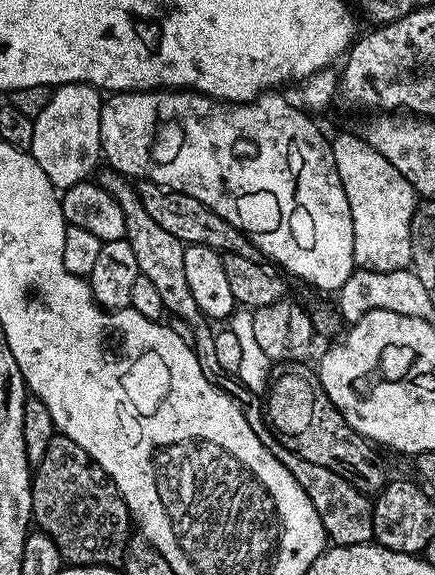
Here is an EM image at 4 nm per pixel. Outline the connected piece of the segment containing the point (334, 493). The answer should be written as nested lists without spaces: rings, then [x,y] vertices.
[[[113,169],[105,170],[97,172],[96,182],[114,198],[116,205],[120,205],[120,209],[124,209],[125,239],[128,245],[132,245],[132,254],[136,257],[138,273],[148,277],[148,281],[152,281],[152,286],[160,293],[163,308],[169,314],[171,311],[180,322],[190,326],[190,331],[194,334],[192,346],[200,361],[200,369],[204,377],[208,377],[210,383],[219,387],[228,398],[238,404],[252,433],[256,433],[256,437],[260,437],[262,444],[277,457],[280,465],[284,465],[284,469],[288,469],[288,473],[292,473],[296,481],[300,481],[300,485],[306,490],[308,497],[314,503],[314,508],[318,511],[320,521],[326,530],[326,538],[331,544],[347,547],[371,542],[374,538],[372,525],[374,505],[371,496],[360,493],[360,489],[356,489],[356,485],[352,485],[340,473],[332,473],[332,469],[324,469],[324,465],[312,465],[312,461],[304,461],[304,457],[292,453],[292,449],[284,449],[281,439],[274,434],[264,414],[263,400],[249,391],[235,376],[220,369],[220,360],[216,358],[214,344],[215,328],[211,320],[207,319],[206,314],[196,305],[195,299],[192,298],[192,289],[188,289],[188,280],[184,273],[186,247],[176,237],[172,237],[172,233],[168,233],[161,225],[156,225],[152,217],[148,217],[148,212],[138,196],[137,186],[127,176]]]

